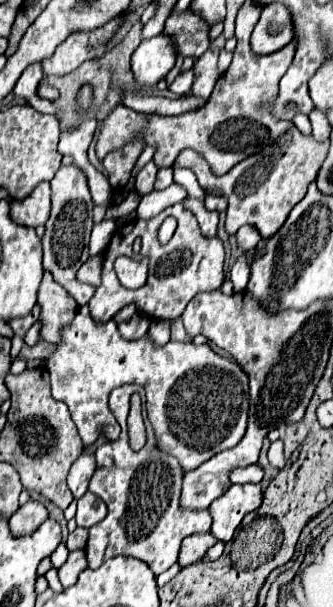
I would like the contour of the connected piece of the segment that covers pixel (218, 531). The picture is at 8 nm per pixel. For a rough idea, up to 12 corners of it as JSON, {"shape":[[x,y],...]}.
{"shape":[[260,484],[228,488],[208,512],[212,534],[228,542],[262,504]]}

